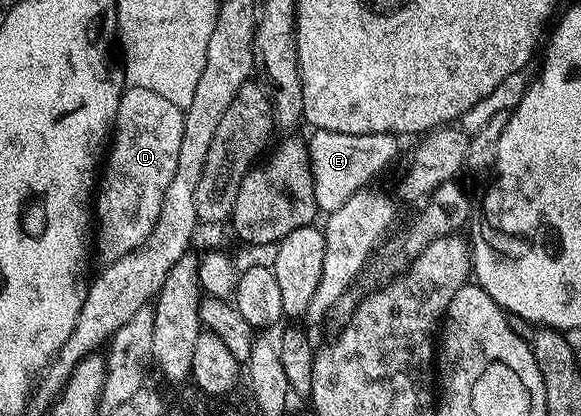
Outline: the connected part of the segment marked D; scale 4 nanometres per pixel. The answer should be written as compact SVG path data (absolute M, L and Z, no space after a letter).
M129 86L122 93L111 131L111 145L103 162L99 189L95 194L95 238L97 234L97 250L101 253L102 263L114 262L133 250L140 250L156 228L163 204L163 192L167 192L167 184L171 184L171 176L175 176L175 164L179 164L179 144L183 140L184 119L185 115L178 106L171 104L171 100L163 100L163 96L148 88Z

